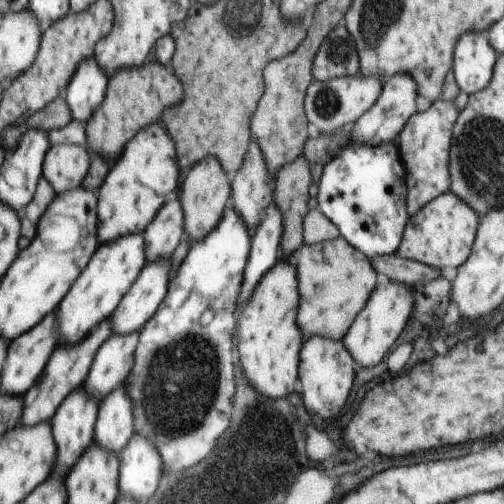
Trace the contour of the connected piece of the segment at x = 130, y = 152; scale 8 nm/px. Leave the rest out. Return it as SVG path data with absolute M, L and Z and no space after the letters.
M149 124L127 144L125 160L117 158L110 165L97 196L97 242L107 244L121 236L139 234L155 218L159 206L164 206L165 194L177 186L177 166L173 144L159 124Z

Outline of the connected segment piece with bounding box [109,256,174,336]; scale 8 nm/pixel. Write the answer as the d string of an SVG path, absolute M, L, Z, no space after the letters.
M171 256L149 262L143 268L128 294L109 315L109 328L113 328L113 334L123 336L140 330L152 318L167 294L174 275L171 270Z

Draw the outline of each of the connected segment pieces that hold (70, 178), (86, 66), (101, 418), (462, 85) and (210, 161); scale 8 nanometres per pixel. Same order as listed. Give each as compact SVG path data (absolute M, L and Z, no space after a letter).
M54 144L44 156L43 176L55 195L77 188L84 180L89 158L81 145Z
M94 56L81 60L71 82L62 92L73 121L84 124L91 118L93 110L103 100L107 79L105 72L97 66Z
M121 382L100 401L92 442L119 454L133 434L133 400L125 392L125 382Z
M486 30L469 32L459 39L453 51L452 70L459 90L471 95L483 90L491 82L497 52L489 44Z
M205 156L205 160L195 164L186 173L179 190L179 204L183 210L183 232L191 242L205 239L205 236L216 228L217 220L224 214L223 208L227 204L227 198L229 198L229 184L221 164L213 156Z

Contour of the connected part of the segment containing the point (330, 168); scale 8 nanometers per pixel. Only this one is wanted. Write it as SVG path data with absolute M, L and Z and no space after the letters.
M348 142L337 150L337 154L323 164L322 173L313 191L318 202L317 208L323 216L335 226L353 248L357 248L368 260L375 256L395 253L404 238L405 227L408 226L409 212L405 206L408 188L405 185L405 166L401 164L400 149L396 142L385 142L379 146L353 144Z

